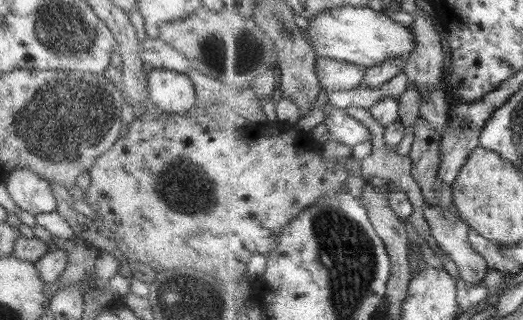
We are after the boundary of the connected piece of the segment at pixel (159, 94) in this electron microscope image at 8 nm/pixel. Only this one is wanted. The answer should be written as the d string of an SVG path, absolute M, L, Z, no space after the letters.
M147 69L147 97L152 109L168 114L185 113L198 104L186 73Z

